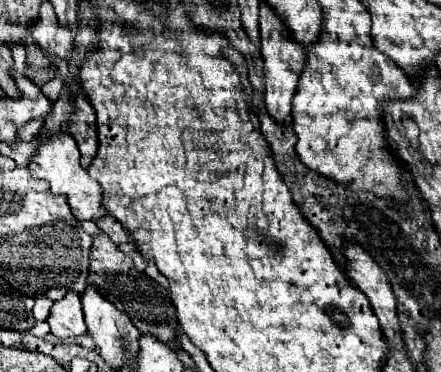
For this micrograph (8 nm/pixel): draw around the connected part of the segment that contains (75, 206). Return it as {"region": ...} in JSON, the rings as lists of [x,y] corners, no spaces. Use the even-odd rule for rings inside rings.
{"region":[[[40,130],[38,138],[42,138],[44,144],[40,144],[40,148],[30,158],[28,170],[30,170],[32,178],[50,182],[52,194],[66,196],[66,200],[78,220],[98,220],[100,216],[104,216],[106,210],[100,204],[102,202],[100,184],[96,184],[96,180],[92,180],[88,176],[88,172],[80,166],[80,152],[78,152],[76,140],[72,140],[72,136],[66,132],[48,132],[48,130]]]}

